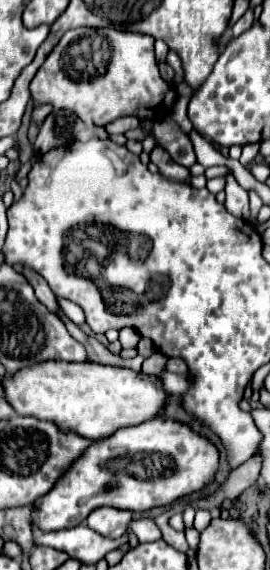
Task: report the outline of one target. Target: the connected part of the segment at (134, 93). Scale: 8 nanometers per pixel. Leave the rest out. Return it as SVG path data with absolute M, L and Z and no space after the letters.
M95 28L69 30L59 40L59 44L53 48L53 52L43 62L43 66L37 70L37 74L31 82L31 96L33 96L35 104L49 102L55 108L65 108L65 110L77 112L77 116L81 116L83 120L91 120L97 126L107 126L109 122L113 122L121 116L159 120L175 104L177 90L175 90L175 84L161 78L159 66L155 60L155 52L153 52L153 42L155 42L153 36L121 32L121 30L113 30L113 28L105 28L105 36L101 34L101 30L95 30Z

